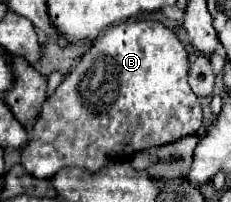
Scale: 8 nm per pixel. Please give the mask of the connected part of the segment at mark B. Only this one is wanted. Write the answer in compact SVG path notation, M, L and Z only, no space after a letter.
M156 20L120 22L112 30L108 30L106 34L102 34L94 40L92 48L82 56L78 66L70 70L70 74L64 78L64 82L46 100L46 104L42 106L42 116L38 118L38 122L30 130L30 140L22 150L22 160L20 162L22 162L24 170L28 174L34 174L36 178L52 178L60 168L68 168L68 166L78 166L78 168L84 168L88 172L96 172L98 168L102 168L110 160L128 158L138 150L158 146L158 144L168 144L172 140L178 140L184 134L196 134L200 126L202 126L202 108L200 108L200 102L198 102L198 98L194 96L194 92L190 90L190 84L188 84L188 52L184 48L184 44L178 40L178 36L174 34L174 30L166 28L162 22L156 22Z

